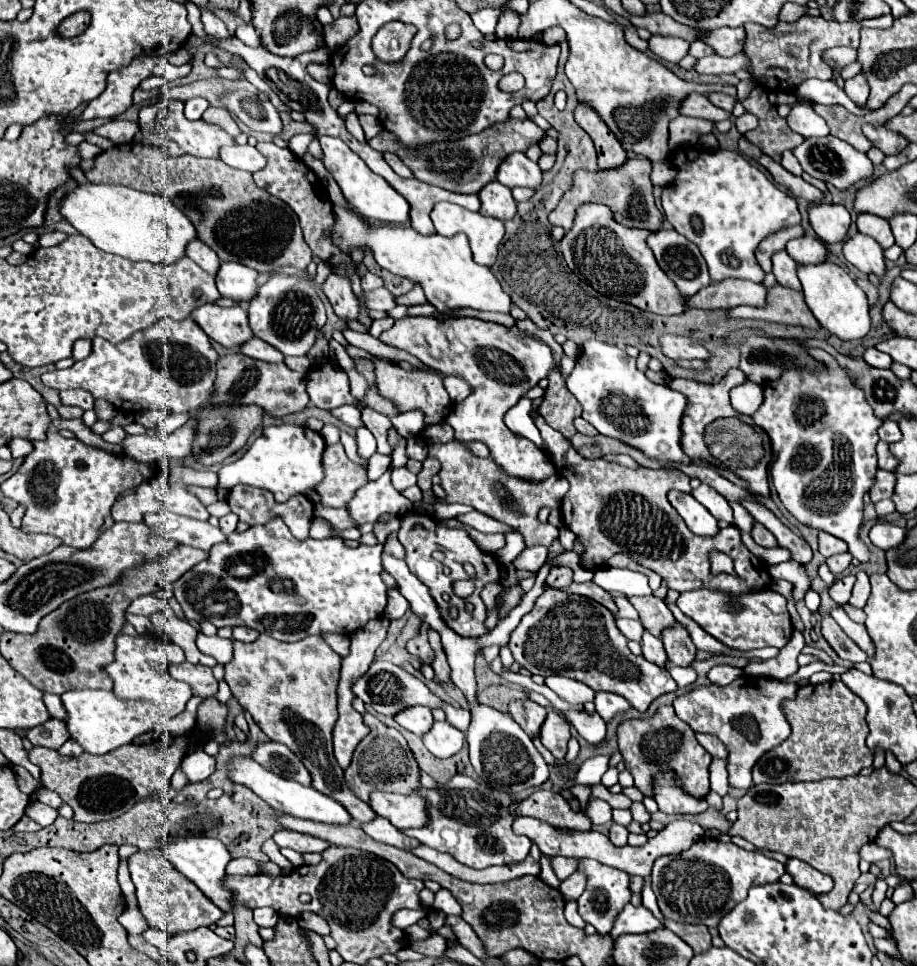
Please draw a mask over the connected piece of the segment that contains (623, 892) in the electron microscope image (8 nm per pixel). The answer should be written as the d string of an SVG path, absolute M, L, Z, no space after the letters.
M580 860L578 870L582 870L588 876L588 886L586 886L584 894L578 898L578 912L588 924L592 924L596 928L596 932L600 936L606 936L612 930L616 916L630 902L630 896L632 896L630 888L628 888L630 876L618 868L602 866L596 860Z

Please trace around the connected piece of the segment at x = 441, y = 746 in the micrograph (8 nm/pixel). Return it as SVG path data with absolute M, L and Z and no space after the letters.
M434 722L422 740L436 758L450 758L464 746L464 734L448 722Z

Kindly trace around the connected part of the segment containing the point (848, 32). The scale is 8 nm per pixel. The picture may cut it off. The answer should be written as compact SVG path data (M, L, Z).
M802 16L796 24L784 24L776 28L762 28L760 24L746 24L746 40L742 54L750 60L750 74L756 80L762 80L766 90L776 92L794 92L808 78L830 80L832 68L822 62L822 52L834 46L854 46L858 48L860 30L862 28L888 28L892 24L892 16L880 16L860 22L828 22L822 16Z

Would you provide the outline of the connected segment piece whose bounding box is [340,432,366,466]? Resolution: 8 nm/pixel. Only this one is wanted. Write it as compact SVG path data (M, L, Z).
M342 432L342 434L340 434L340 442L344 444L346 454L348 454L348 458L350 458L350 460L354 460L354 462L358 462L358 464L366 466L366 460L362 460L362 458L356 454L356 440L354 440L354 436L352 436L352 434Z

